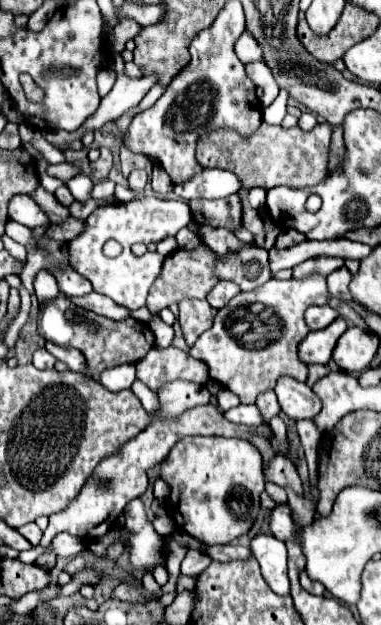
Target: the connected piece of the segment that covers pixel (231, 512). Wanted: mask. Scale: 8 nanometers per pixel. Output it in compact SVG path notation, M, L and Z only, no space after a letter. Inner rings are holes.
M185 436L159 466L161 478L171 488L169 502L177 526L201 544L229 544L255 524L261 512L259 494L265 490L265 476L261 454L251 442L241 438Z

